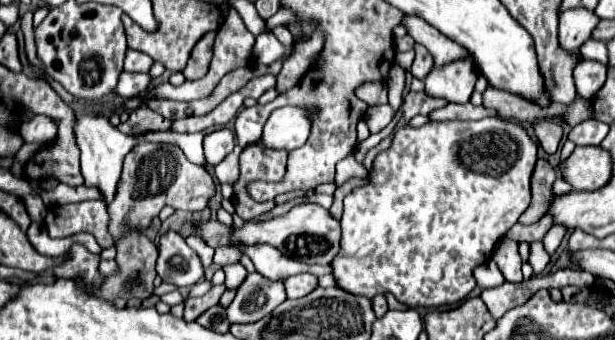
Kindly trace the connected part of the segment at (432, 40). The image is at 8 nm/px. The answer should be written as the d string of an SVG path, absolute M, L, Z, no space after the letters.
M405 16L405 22L403 24L407 26L409 34L433 54L435 66L445 66L449 62L469 58L467 48L457 46L457 42L445 38L437 28L429 26L425 20L413 18L413 16Z

